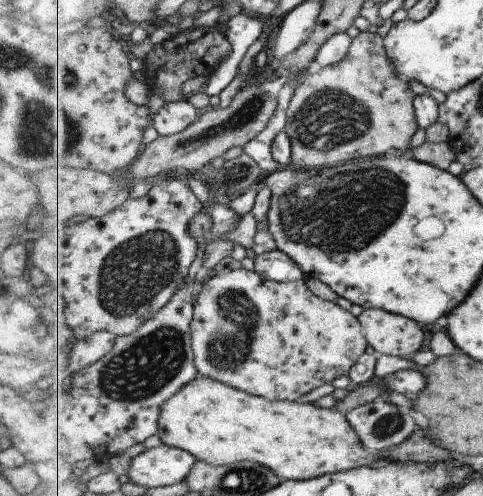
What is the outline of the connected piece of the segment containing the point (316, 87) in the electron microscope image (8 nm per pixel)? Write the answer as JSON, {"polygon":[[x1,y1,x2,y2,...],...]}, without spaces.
{"polygon":[[368,31,353,36,349,54,341,62,322,67,318,72,305,76,295,88,287,108,284,127,292,142,292,166,307,170,371,157,411,158,413,150,409,148,419,127,414,107,415,97,409,81,404,81,396,73,383,37]]}

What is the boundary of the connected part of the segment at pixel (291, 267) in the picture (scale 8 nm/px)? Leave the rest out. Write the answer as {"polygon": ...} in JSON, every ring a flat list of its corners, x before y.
{"polygon":[[278,248,271,253,256,256,254,270,263,278,280,283,305,278,301,267,288,254]]}

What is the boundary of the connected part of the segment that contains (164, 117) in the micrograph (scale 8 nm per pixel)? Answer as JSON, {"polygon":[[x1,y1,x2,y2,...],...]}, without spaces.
{"polygon":[[189,101,165,102,153,117,153,127,159,135,174,135,189,128,201,112]]}

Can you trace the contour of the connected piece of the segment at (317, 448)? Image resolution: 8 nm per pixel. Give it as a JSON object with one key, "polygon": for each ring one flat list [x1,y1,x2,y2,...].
{"polygon":[[201,374,166,400,159,420,157,436,163,445,190,452,197,461,205,461,210,465,253,460,276,472,282,480,317,478,329,472,375,466,374,462,382,459,380,452,371,451,362,445,356,430,341,411,323,409,313,403,270,401]]}

